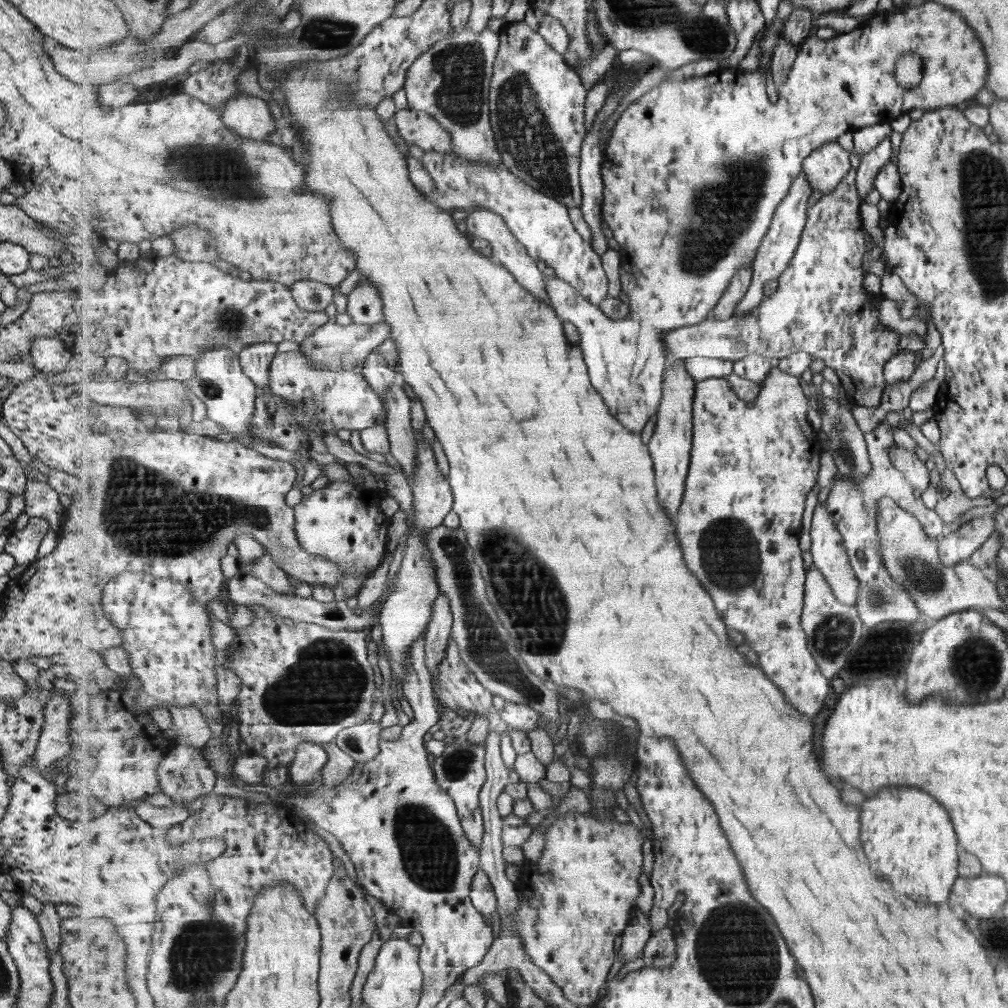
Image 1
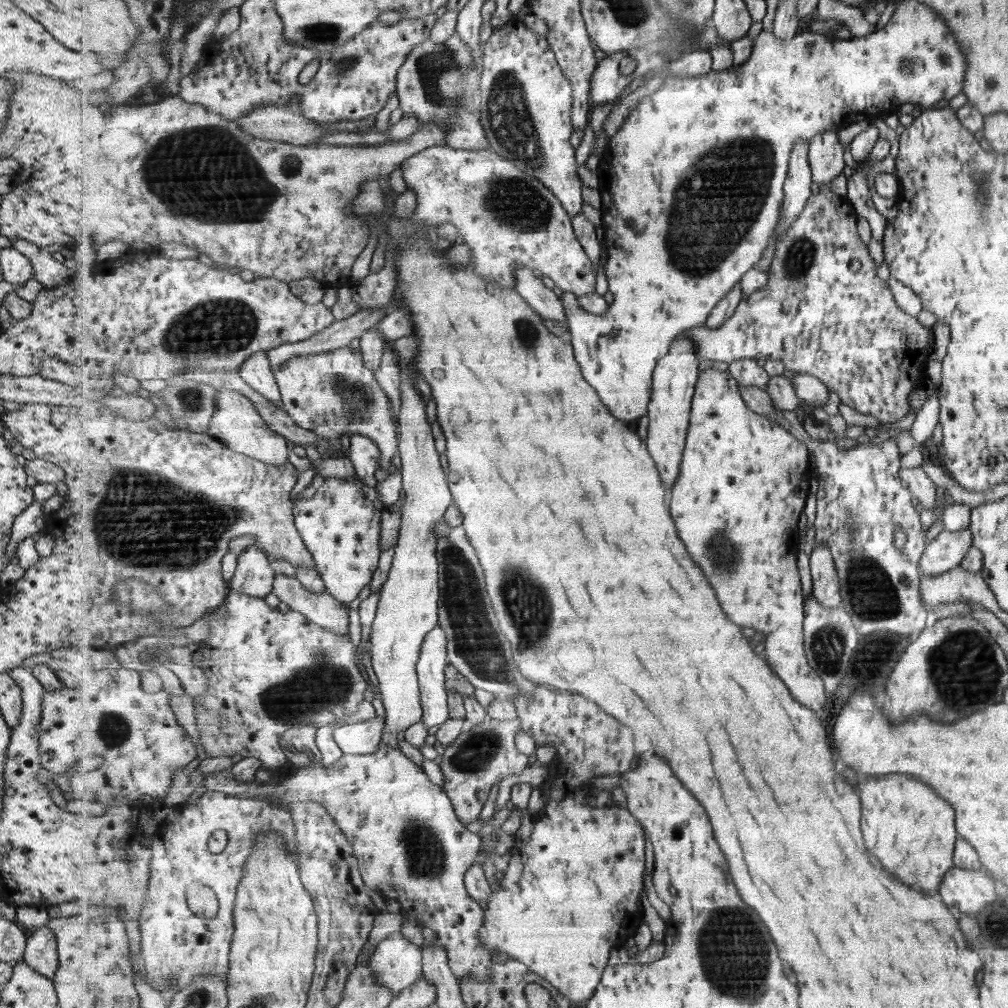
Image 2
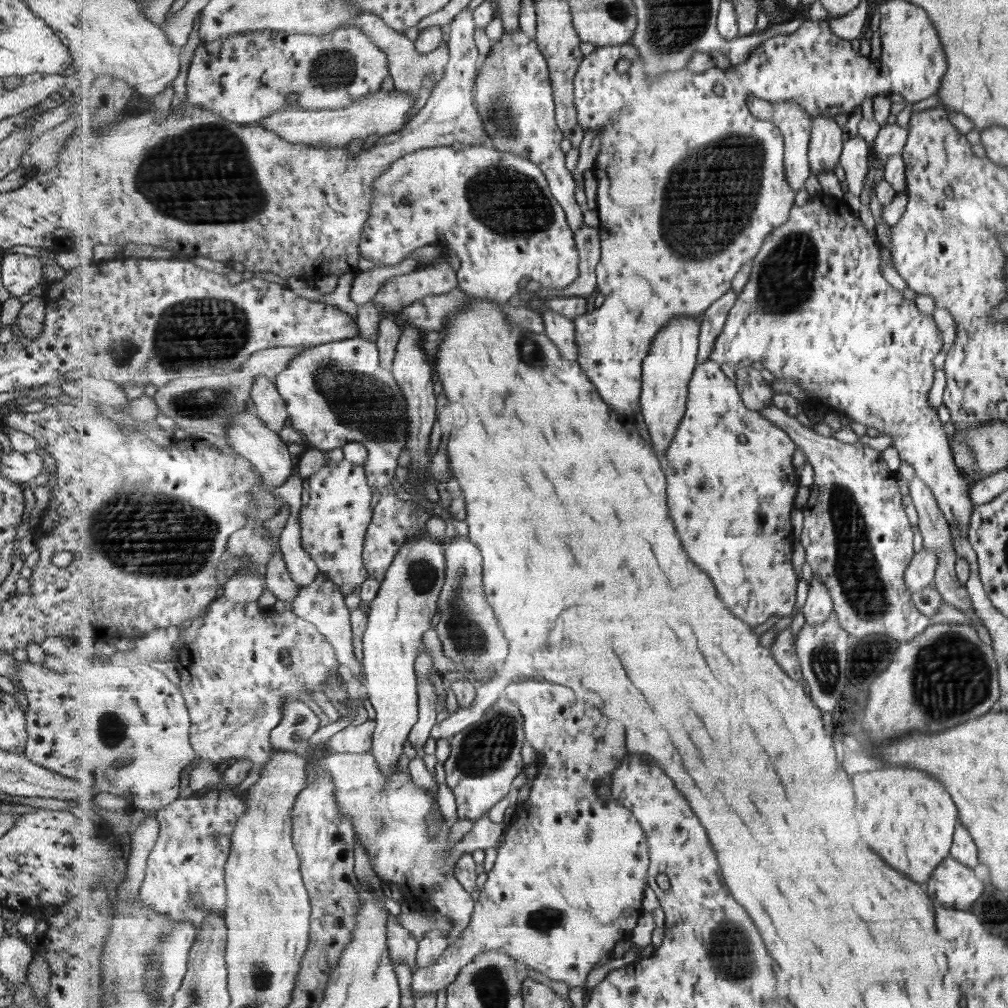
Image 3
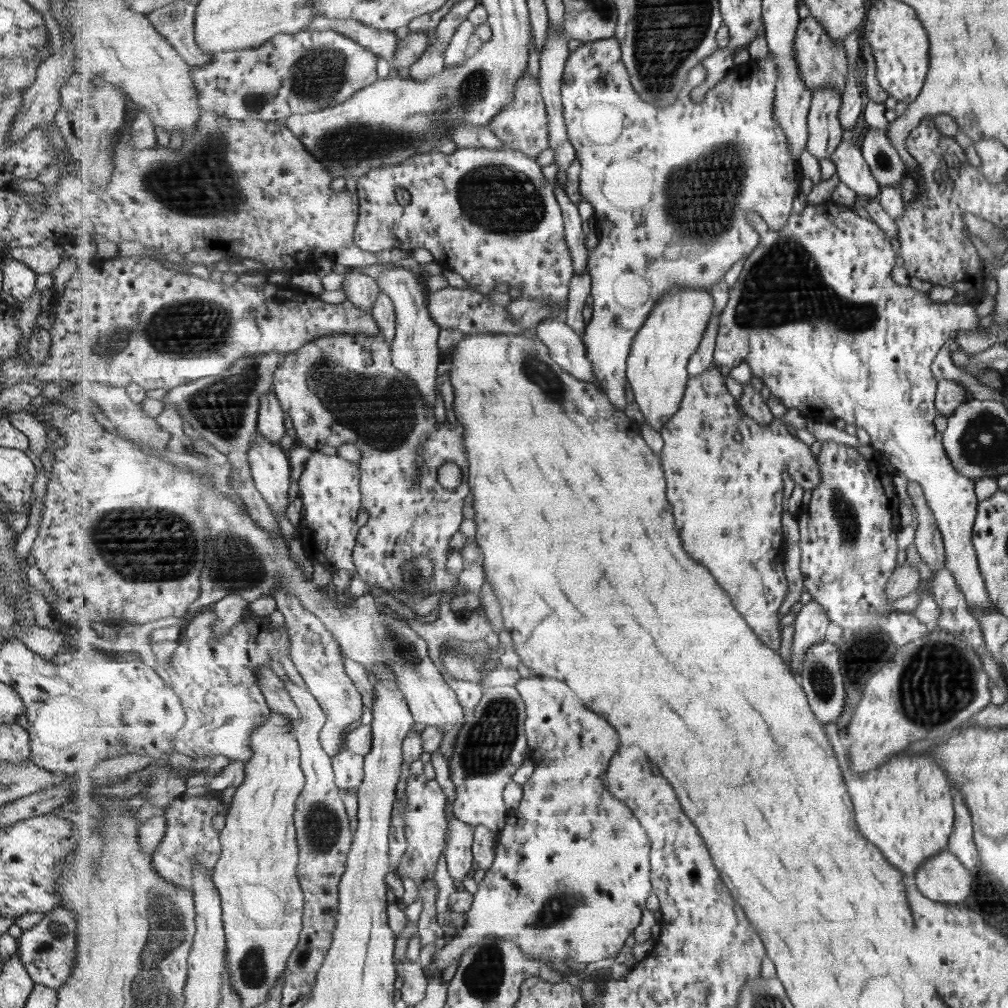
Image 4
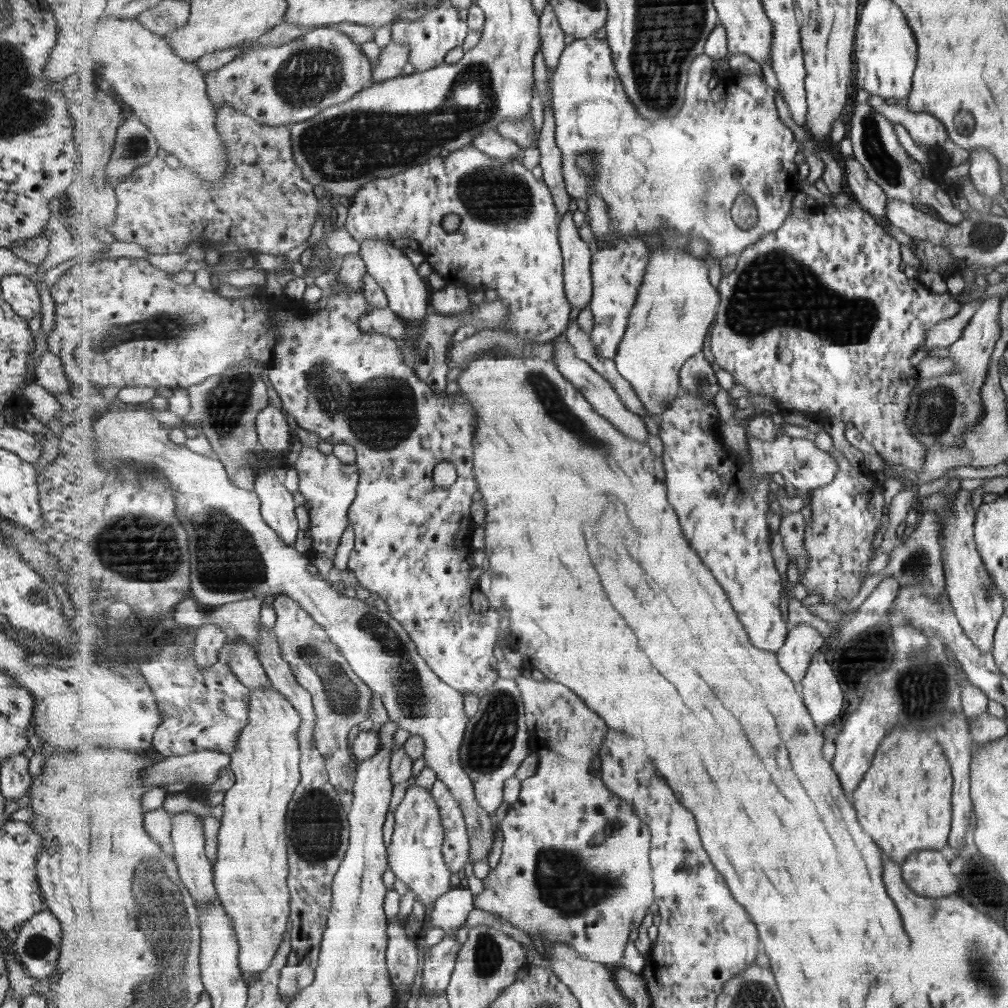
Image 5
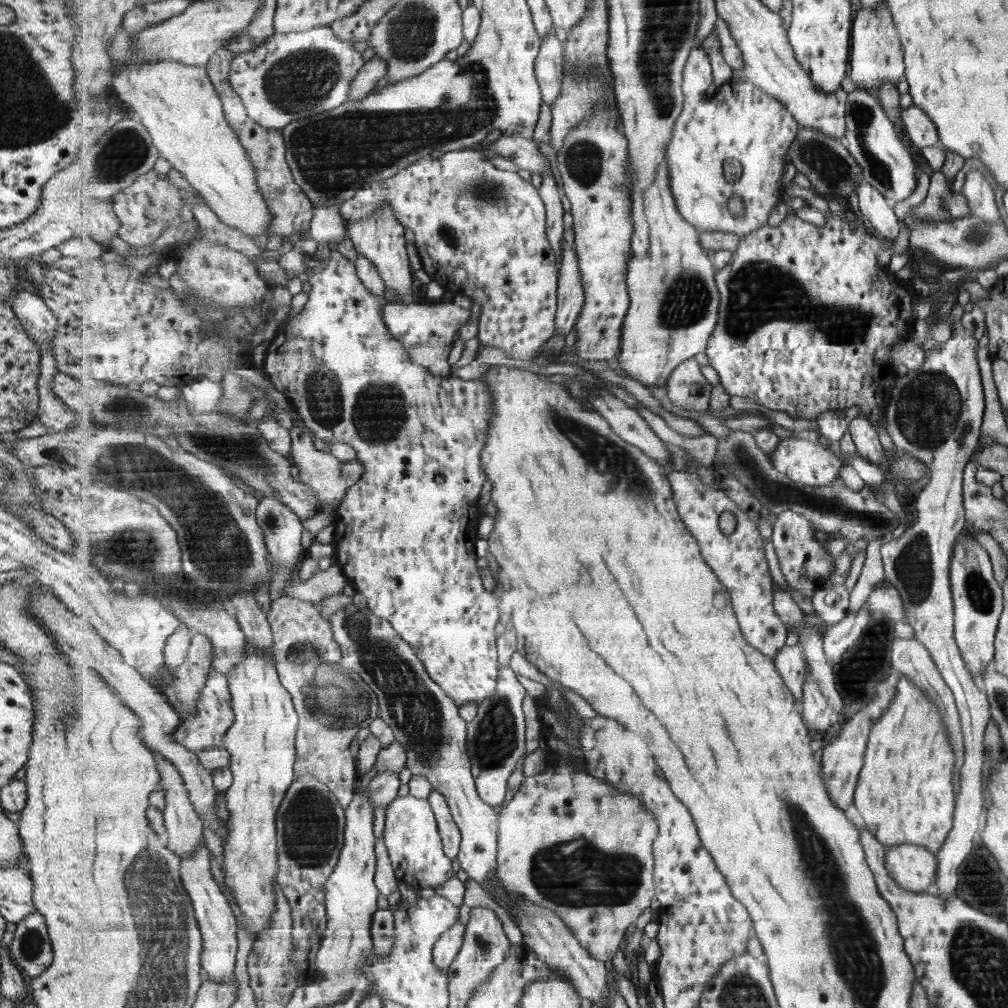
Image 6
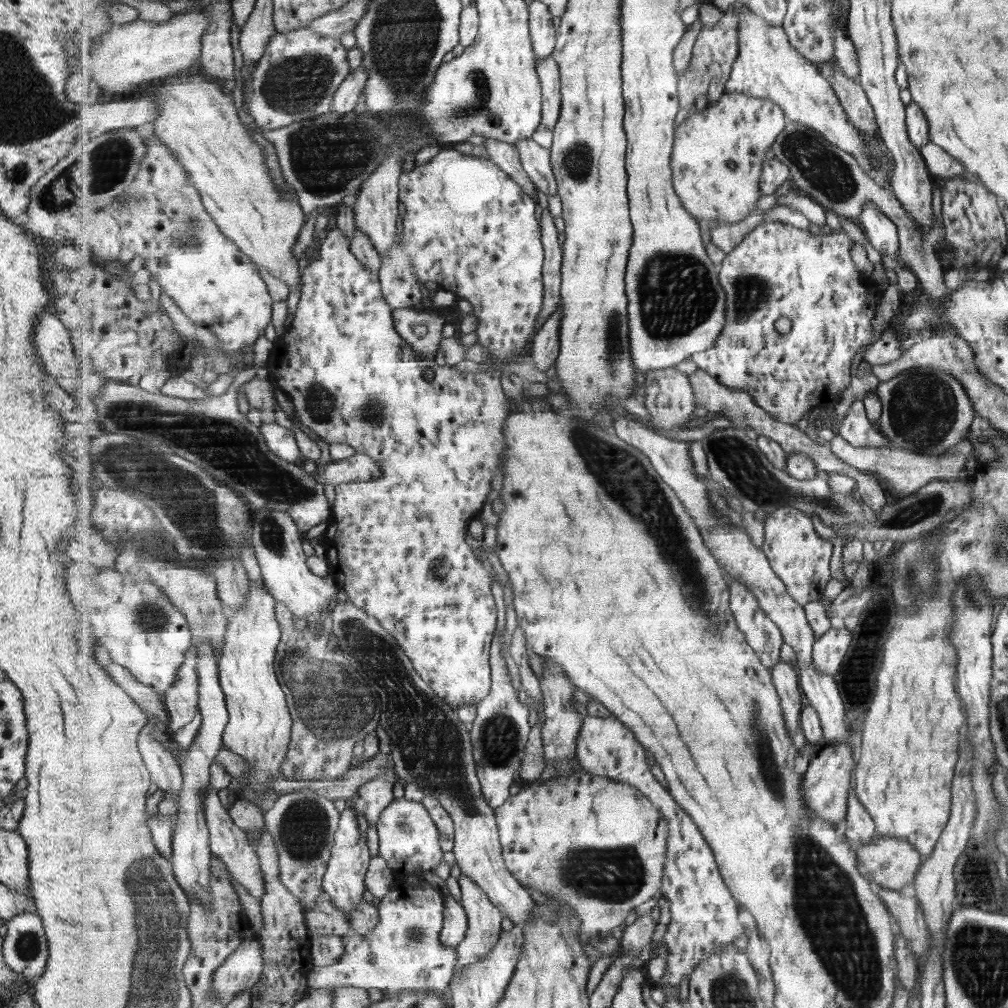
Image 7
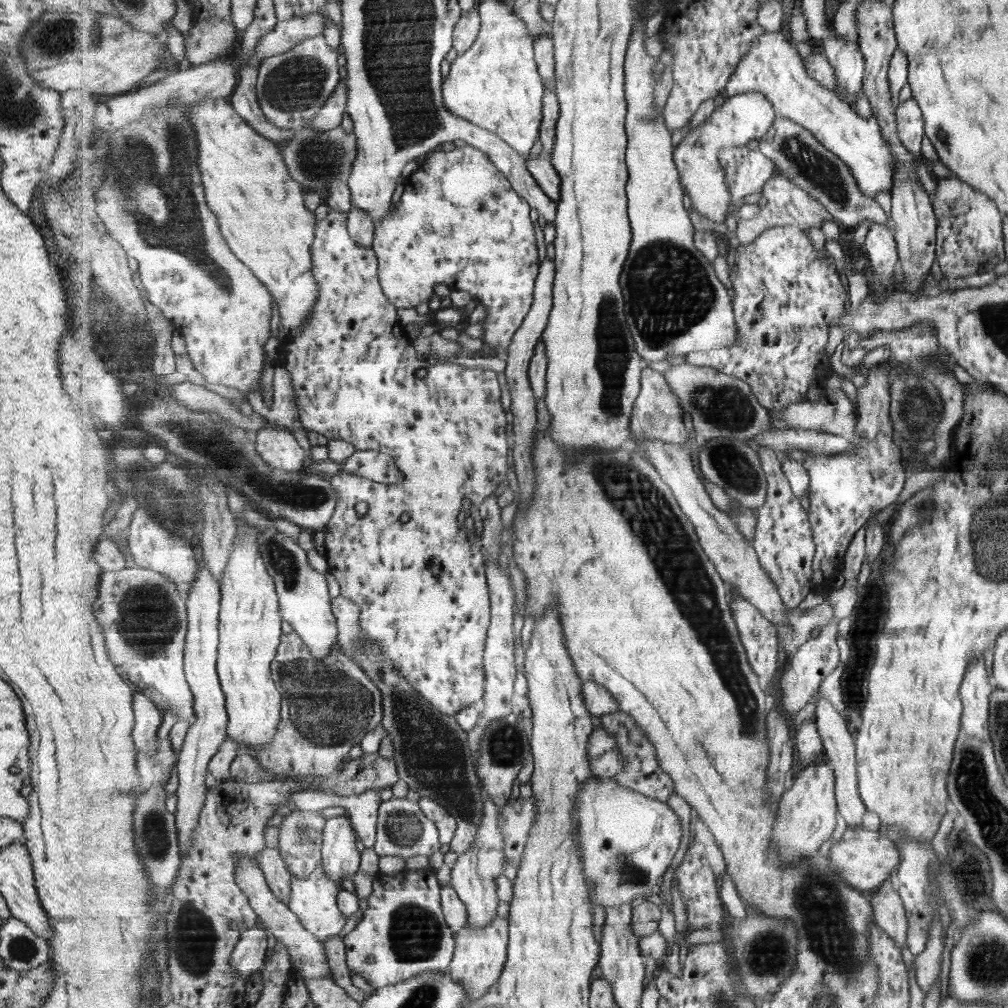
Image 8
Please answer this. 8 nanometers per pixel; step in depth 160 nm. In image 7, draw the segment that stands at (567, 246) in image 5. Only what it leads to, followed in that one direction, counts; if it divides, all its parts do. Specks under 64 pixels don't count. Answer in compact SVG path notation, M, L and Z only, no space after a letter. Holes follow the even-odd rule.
M560 304L558 311L540 328L534 336L532 358L538 370L545 372L556 364L562 347L560 330L563 316L563 305Z

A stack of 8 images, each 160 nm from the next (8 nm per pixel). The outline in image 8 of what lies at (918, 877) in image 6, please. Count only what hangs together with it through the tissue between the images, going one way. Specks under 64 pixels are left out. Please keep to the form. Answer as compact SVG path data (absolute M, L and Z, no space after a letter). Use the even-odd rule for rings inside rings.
M861 828L861 830L847 829L841 842L837 842L830 850L832 867L859 891L875 892L888 879L893 870L897 871L901 864L902 856L899 844L879 835L877 831Z

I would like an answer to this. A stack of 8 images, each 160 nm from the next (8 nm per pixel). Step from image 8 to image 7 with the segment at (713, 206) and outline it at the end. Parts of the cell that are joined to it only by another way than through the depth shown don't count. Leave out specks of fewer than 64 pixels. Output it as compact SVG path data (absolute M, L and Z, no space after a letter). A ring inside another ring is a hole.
M726 92L717 104L684 114L672 154L674 187L683 207L709 225L737 223L751 216L761 201L763 161L789 122L785 111L771 99L738 92ZM731 162L736 168L729 166Z

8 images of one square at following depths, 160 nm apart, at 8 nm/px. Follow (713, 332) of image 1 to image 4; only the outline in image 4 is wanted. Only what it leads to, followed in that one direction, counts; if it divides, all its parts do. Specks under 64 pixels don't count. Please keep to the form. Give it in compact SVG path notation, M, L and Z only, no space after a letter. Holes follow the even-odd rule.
M834 201L825 202L813 206L806 206L802 212L791 215L789 222L779 230L771 227L759 232L762 236L760 245L746 257L744 270L741 277L729 288L729 299L720 315L720 329L714 352L714 362L724 370L735 368L741 362L746 362L751 374L759 377L764 386L771 389L772 396L781 400L781 403L788 409L798 409L804 413L806 422L813 420L814 423L827 423L835 426L836 420L843 420L847 424L864 428L871 435L870 446L876 454L883 453L889 458L889 462L901 472L908 480L919 482L923 487L923 496L927 506L931 509L937 528L942 536L945 553L944 568L951 571L954 581L959 585L959 590L966 599L966 606L971 616L975 612L991 612L995 609L990 603L988 593L982 575L978 571L978 561L974 552L972 540L974 516L977 514L978 500L974 493L974 479L961 476L952 466L950 460L943 450L941 434L933 428L935 408L933 408L933 394L935 394L935 378L929 372L929 364L941 348L941 344L951 342L958 330L974 330L980 317L975 313L973 304L958 301L941 301L930 293L923 293L911 288L911 286L899 285L893 278L893 266L900 262L898 247L891 245L885 232L873 221L862 218L855 211Z

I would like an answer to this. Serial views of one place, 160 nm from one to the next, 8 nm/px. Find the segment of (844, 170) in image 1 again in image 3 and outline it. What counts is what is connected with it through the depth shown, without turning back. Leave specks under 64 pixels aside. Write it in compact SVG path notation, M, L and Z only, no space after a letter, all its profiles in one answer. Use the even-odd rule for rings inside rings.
M833 116L813 118L810 141L810 168L815 175L833 173L839 166L839 156L843 152L843 130Z

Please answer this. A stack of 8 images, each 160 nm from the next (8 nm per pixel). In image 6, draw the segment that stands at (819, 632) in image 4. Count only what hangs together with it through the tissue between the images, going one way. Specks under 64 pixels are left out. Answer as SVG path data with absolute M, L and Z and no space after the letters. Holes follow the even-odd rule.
M797 643L795 646L784 647L774 662L785 685L795 695L796 703L801 706L803 690L809 676L809 665L803 646Z

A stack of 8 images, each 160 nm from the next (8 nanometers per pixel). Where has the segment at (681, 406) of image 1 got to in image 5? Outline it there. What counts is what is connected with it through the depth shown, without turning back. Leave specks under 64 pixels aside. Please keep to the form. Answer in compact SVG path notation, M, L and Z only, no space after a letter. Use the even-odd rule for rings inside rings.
M662 230L659 237L664 240L665 247L652 250L626 335L614 359L619 372L633 385L645 409L662 416L678 398L683 365L703 350L707 332L716 322L722 296L719 289L709 282L708 262L683 249L689 236L682 236L674 230Z

